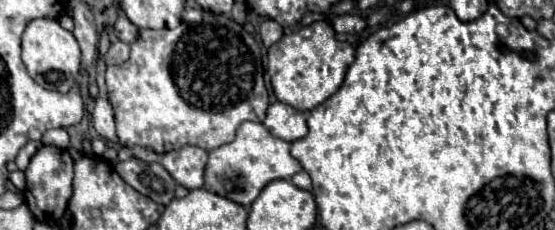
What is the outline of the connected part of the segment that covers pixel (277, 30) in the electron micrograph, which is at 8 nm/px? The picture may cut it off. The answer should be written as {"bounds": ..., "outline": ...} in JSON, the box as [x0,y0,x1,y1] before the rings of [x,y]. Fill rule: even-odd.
{"bounds":[259,20,283,48],"outline":[[[263,20],[259,34],[261,34],[261,40],[263,40],[265,48],[269,48],[269,46],[273,46],[275,42],[279,42],[283,38],[283,28],[273,20]]]}

